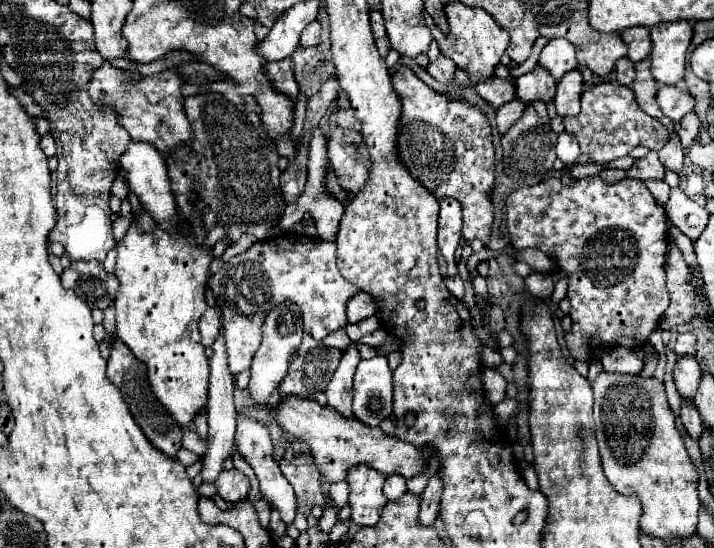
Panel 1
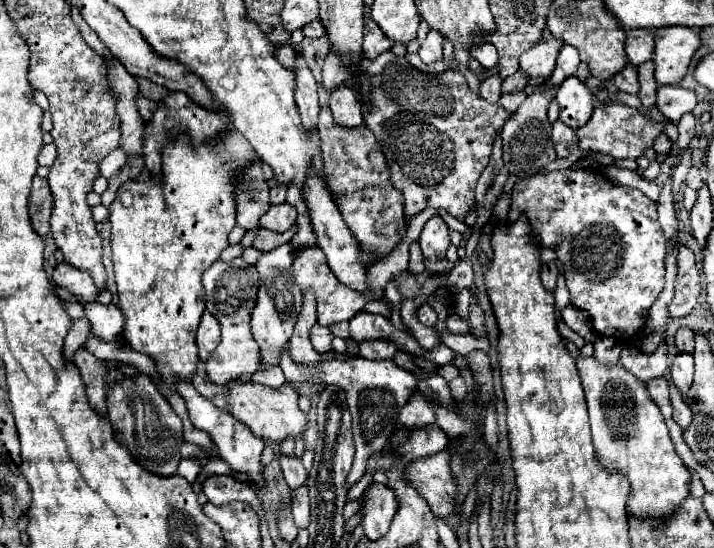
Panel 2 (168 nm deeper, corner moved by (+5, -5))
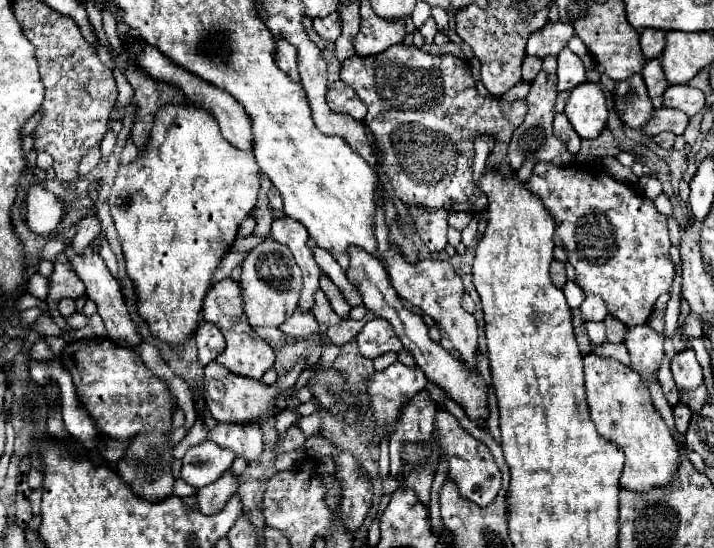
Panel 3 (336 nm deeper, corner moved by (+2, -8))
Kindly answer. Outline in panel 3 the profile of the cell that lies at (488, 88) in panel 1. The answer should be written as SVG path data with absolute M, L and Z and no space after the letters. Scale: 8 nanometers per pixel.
M530 56L524 58L524 64L522 64L522 76L524 78L534 80L540 70L542 70L542 60L540 58L530 58Z

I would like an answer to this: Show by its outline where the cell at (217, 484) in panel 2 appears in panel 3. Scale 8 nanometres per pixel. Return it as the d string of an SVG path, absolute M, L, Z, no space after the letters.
M226 470L216 482L196 490L198 510L202 514L216 514L216 512L220 512L226 506L230 494L234 494L236 490L238 490L238 478L234 476L232 470Z

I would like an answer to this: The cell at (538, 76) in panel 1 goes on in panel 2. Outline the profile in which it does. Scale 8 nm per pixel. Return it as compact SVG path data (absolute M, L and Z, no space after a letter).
M541 39L533 49L529 49L527 53L521 55L521 69L523 73L533 79L533 77L551 77L551 71L555 67L555 59L557 53L561 49L561 41L559 39Z

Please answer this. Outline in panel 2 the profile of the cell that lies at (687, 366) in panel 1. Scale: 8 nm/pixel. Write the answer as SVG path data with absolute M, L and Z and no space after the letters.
M679 353L671 365L671 377L681 393L687 393L693 381L693 359L689 353Z

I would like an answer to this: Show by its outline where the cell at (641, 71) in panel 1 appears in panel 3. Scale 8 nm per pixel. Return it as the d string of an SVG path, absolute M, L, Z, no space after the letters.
M658 58L648 60L644 70L642 70L642 76L644 76L644 82L648 86L648 94L650 94L650 100L652 100L654 108L662 108L662 94L668 88L668 82L666 82L664 70L660 66L660 60Z

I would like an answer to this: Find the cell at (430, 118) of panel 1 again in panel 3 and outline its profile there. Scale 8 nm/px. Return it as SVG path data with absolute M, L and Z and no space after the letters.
M404 44L390 46L378 56L348 58L340 68L340 80L352 86L360 100L368 106L364 124L374 136L378 160L384 164L398 200L406 206L424 206L428 210L446 208L454 212L480 212L486 208L486 196L472 178L474 138L476 134L492 134L496 138L496 146L490 158L494 158L494 164L502 164L514 130L524 122L528 110L526 100L498 102L482 98L476 92L476 82L466 60L454 54L430 54Z

